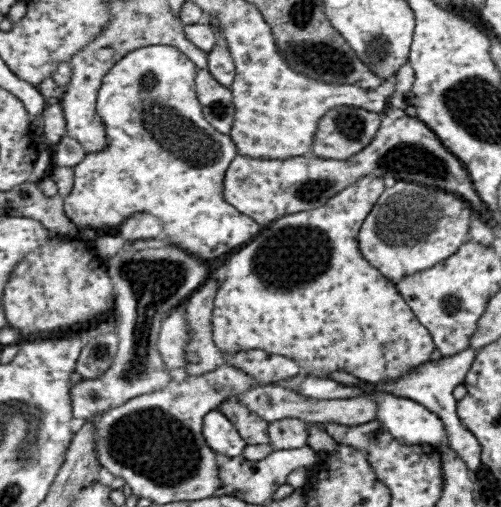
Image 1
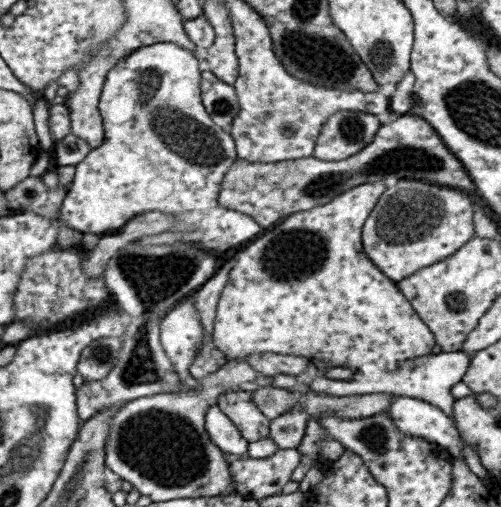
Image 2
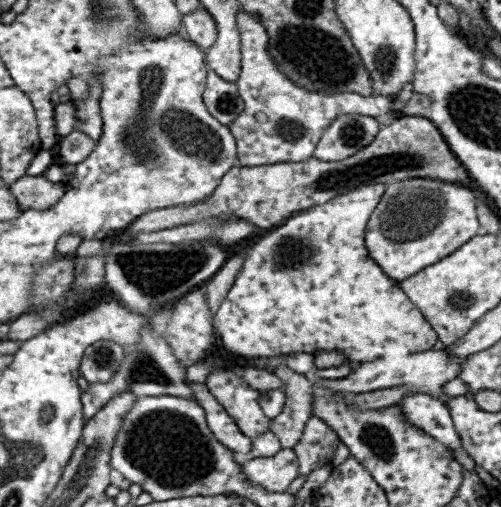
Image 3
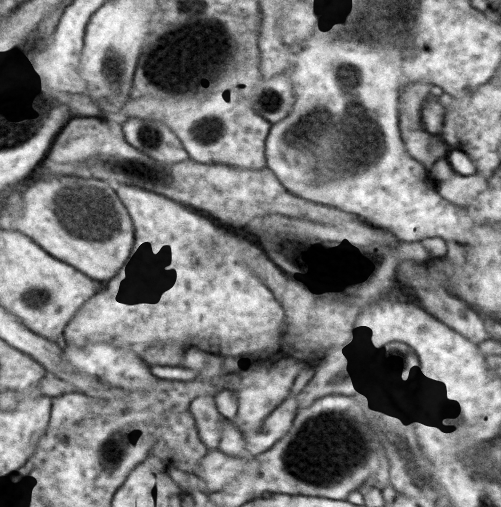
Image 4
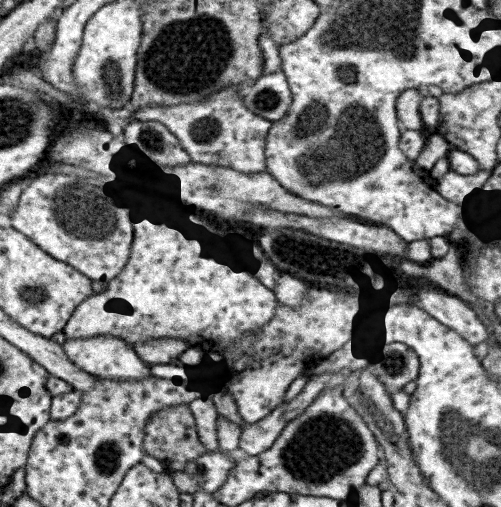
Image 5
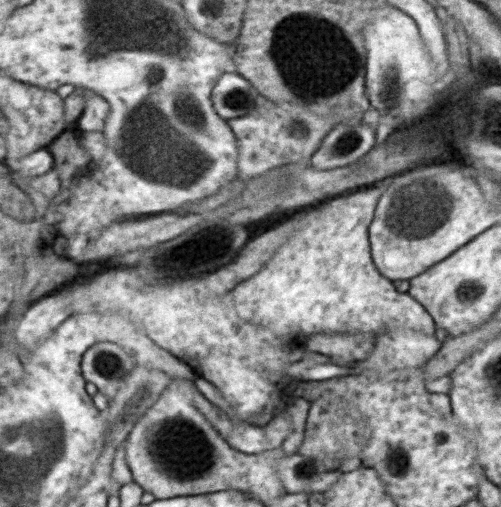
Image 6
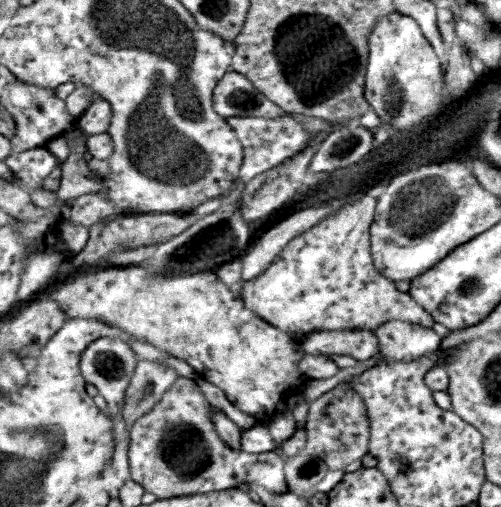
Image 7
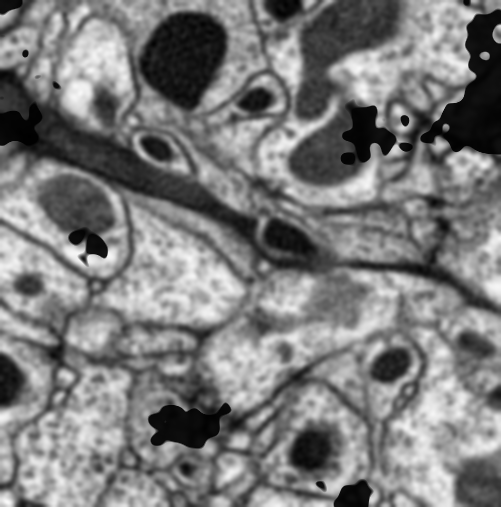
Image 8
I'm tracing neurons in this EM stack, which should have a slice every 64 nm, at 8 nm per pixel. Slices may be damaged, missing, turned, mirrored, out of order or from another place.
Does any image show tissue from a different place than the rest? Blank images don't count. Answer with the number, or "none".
none

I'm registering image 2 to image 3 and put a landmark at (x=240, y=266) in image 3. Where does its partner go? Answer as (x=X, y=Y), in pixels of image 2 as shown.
(x=240, y=266)

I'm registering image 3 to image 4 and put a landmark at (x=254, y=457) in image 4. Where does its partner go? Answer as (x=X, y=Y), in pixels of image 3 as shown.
(x=246, y=457)

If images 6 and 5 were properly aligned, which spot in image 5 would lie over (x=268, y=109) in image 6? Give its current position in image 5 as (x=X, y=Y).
(x=232, y=109)

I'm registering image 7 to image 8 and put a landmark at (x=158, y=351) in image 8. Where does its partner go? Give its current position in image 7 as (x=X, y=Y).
(x=342, y=351)

